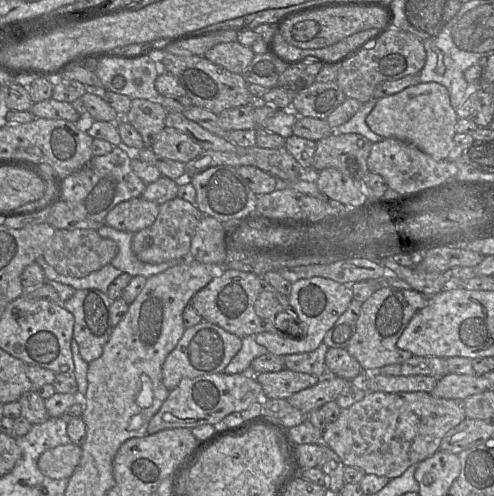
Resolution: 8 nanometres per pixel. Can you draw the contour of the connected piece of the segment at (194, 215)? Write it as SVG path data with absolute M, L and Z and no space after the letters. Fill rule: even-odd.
M178 197L159 205L154 223L133 234L131 249L136 258L149 264L160 264L171 260L191 260L192 238L204 214L194 204Z

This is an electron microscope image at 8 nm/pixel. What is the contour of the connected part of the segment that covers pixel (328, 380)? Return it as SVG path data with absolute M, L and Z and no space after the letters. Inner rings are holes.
M326 373L319 382L310 388L304 389L292 395L289 403L302 411L306 415L314 409L320 409L324 404L336 401L337 398L347 391L351 386L351 381L338 377L334 374Z

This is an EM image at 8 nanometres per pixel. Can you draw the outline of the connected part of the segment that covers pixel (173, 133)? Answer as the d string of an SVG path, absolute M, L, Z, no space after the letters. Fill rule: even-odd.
M167 126L156 136L150 149L162 158L184 164L196 158L203 151L186 134Z

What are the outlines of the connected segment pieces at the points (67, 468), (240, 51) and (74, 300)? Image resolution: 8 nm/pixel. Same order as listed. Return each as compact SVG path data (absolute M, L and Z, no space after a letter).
M73 443L58 445L44 451L37 465L41 473L51 479L70 478L78 467L82 457L82 448Z
M237 41L217 44L204 55L212 63L235 74L242 74L254 56L255 53L249 47Z
M84 289L77 290L71 298L62 303L74 316L73 339L78 343L80 354L87 363L102 355L103 348L113 331L110 319L111 302L109 297L99 290Z

